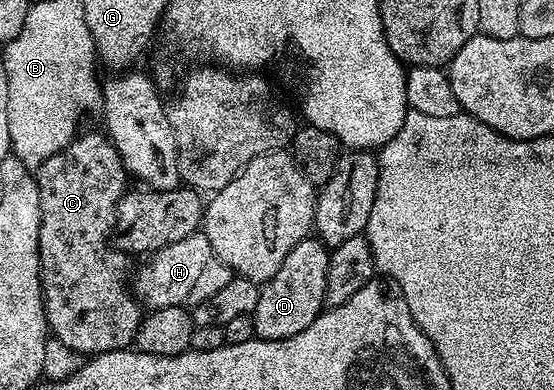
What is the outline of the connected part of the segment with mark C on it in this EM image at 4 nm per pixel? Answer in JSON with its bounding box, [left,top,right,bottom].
[36,131,144,355]

